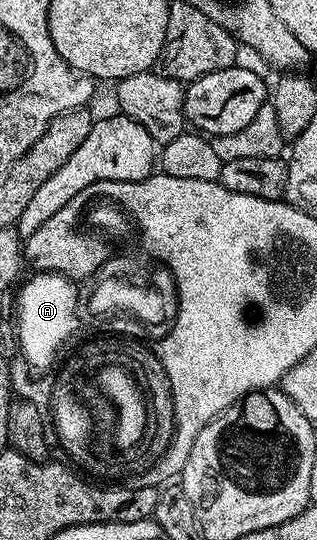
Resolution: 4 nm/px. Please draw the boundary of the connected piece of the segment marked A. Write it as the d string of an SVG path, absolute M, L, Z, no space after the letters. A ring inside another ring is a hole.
M34 273L23 286L17 303L16 327L19 330L19 346L32 369L49 367L55 360L59 348L79 330L78 285L59 273Z

